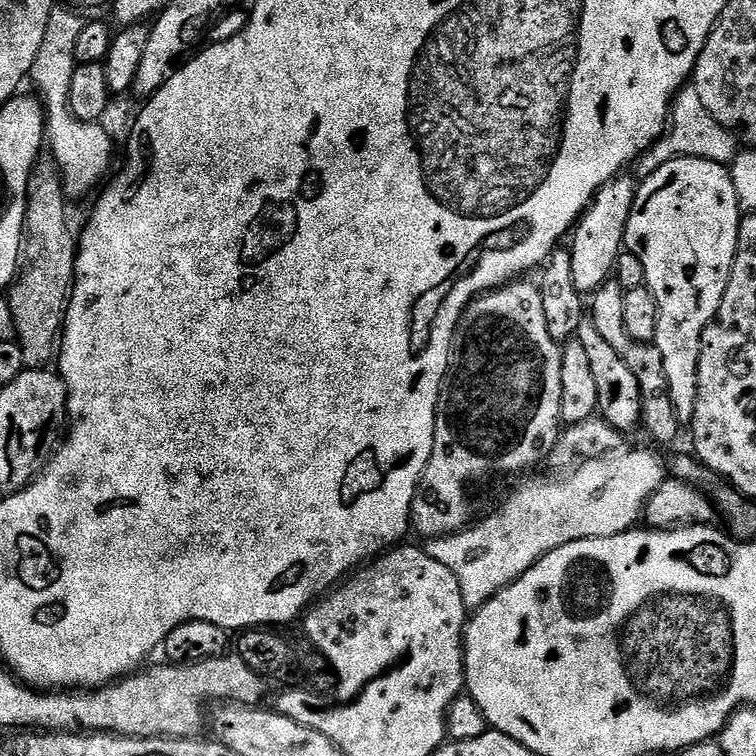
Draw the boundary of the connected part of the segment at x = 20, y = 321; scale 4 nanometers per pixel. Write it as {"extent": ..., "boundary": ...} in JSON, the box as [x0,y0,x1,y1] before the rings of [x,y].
{"extent":[7,158,78,369],"boundary":[[[41,158],[30,170],[28,205],[24,223],[24,245],[20,251],[20,273],[7,293],[14,314],[15,341],[29,369],[47,369],[57,359],[64,330],[68,301],[76,279],[78,240],[68,225],[70,201],[64,195],[64,183],[55,160]]]}

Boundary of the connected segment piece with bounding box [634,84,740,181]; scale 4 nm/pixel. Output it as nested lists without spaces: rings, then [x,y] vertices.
[[[688,84],[681,88],[673,100],[669,111],[667,132],[661,136],[635,163],[635,177],[639,181],[650,178],[655,170],[660,170],[666,162],[678,159],[680,156],[698,157],[706,161],[714,161],[728,166],[740,153],[740,142],[735,133],[732,133],[703,105],[695,85]]]

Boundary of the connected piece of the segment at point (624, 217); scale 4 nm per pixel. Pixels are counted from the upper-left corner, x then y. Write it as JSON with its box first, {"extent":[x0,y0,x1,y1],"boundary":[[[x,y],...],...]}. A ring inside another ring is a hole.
{"extent":[570,174,637,294],"boundary":[[[621,174],[606,182],[606,186],[596,191],[592,203],[571,233],[570,263],[574,274],[574,286],[578,286],[580,293],[595,294],[599,288],[613,279],[620,253],[625,251],[624,231],[630,218],[637,187],[637,181],[631,175],[628,177],[628,174]]]}

